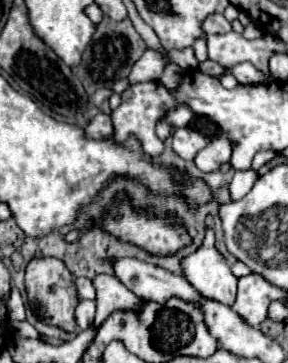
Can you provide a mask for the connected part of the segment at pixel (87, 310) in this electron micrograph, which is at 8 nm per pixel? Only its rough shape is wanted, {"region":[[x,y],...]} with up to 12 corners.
{"region":[[82,299],[76,307],[80,329],[94,323],[94,301]]}

